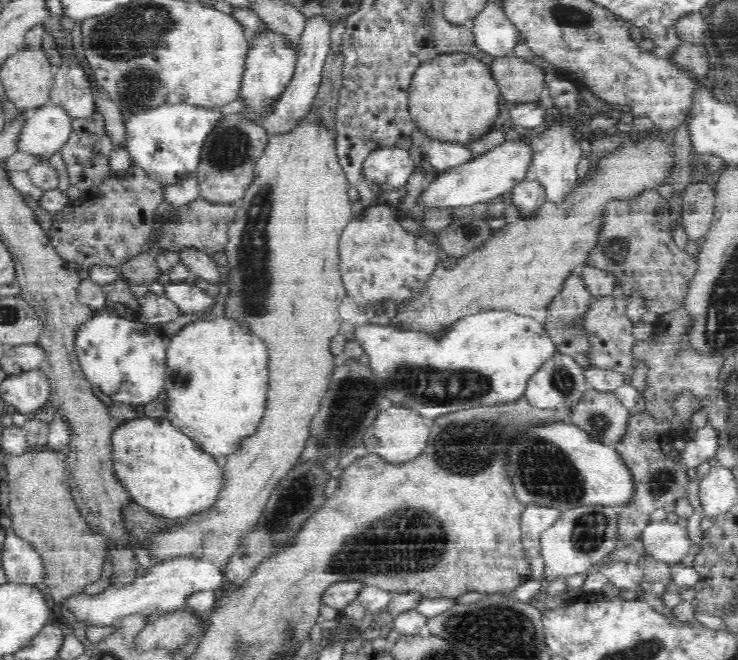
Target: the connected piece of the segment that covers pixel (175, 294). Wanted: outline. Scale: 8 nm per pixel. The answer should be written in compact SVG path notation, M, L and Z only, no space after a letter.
M171 282L165 288L165 296L168 296L184 315L202 316L204 312L210 312L218 300L210 296L206 290L185 282Z

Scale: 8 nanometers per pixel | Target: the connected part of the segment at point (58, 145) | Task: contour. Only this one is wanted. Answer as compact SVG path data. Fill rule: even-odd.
M46 104L26 115L16 150L48 161L68 142L73 120L62 108Z

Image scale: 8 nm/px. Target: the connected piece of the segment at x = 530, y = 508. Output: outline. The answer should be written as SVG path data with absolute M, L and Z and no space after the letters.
M526 504L522 513L522 544L532 568L532 578L548 578L546 563L541 553L541 534L548 530L560 518L562 510L543 504Z

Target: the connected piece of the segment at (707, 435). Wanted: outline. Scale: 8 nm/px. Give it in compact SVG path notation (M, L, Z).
M709 421L706 426L695 429L694 440L681 446L681 460L688 467L697 467L715 456L719 447L719 435L716 427Z

